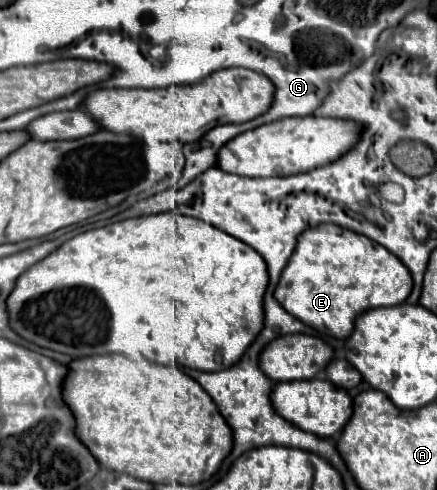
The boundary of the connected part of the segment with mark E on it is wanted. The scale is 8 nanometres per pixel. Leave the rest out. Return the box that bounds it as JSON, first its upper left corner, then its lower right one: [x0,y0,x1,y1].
[274,223,410,339]

